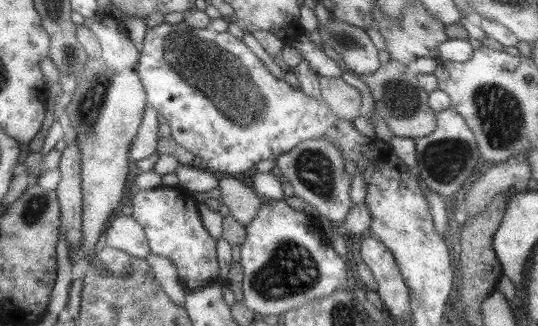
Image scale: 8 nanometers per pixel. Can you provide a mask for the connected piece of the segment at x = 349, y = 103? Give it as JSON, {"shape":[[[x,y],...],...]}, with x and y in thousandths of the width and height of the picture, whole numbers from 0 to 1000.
{"shape":[[[593,236],[595,301],[608,319],[615,350],[654,374],[667,356],[671,288],[664,270],[643,258],[634,239]]]}

